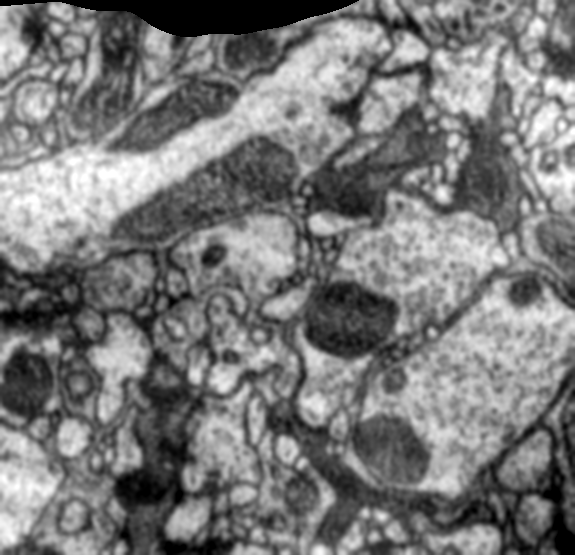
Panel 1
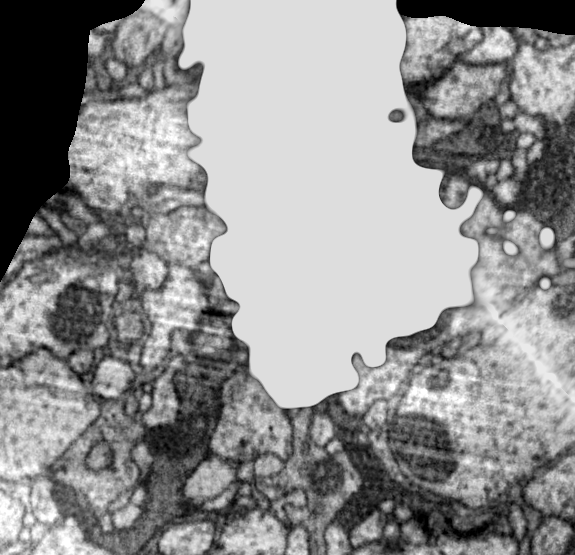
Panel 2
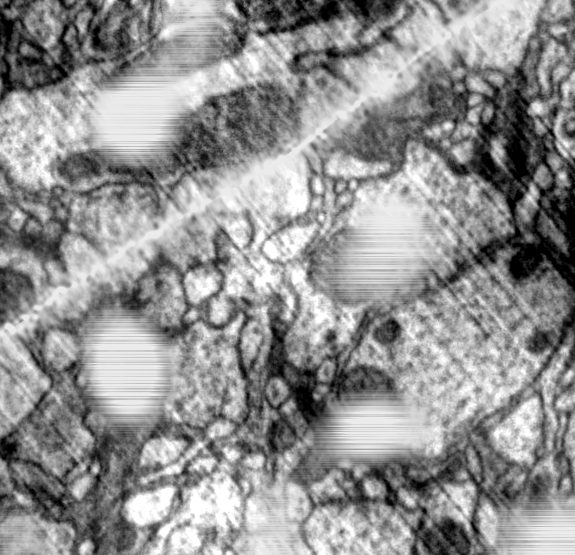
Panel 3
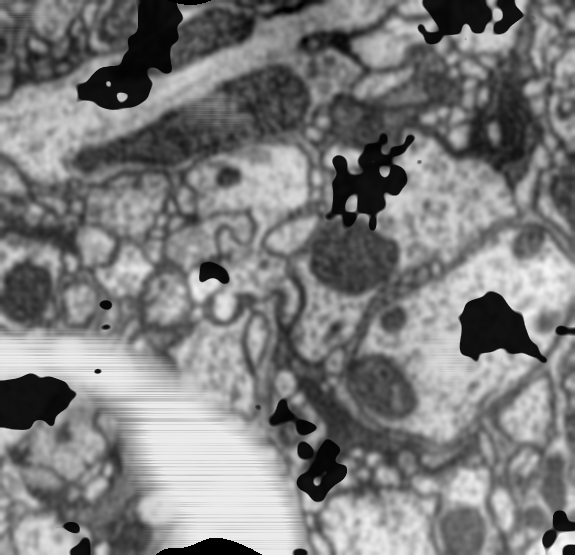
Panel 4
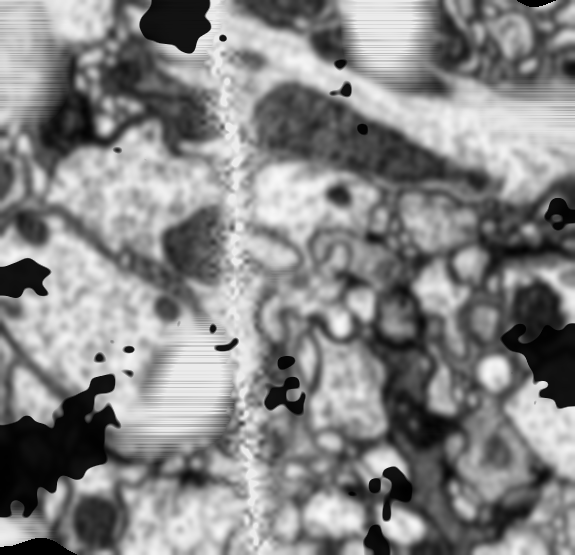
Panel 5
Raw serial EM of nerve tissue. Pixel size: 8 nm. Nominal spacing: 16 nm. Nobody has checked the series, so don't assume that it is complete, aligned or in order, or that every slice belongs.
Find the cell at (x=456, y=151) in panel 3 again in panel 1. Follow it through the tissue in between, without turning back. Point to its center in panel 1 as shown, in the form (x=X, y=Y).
(x=443, y=195)

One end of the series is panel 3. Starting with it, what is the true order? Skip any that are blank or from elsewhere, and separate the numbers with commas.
3, 4, 5, 2, 1

